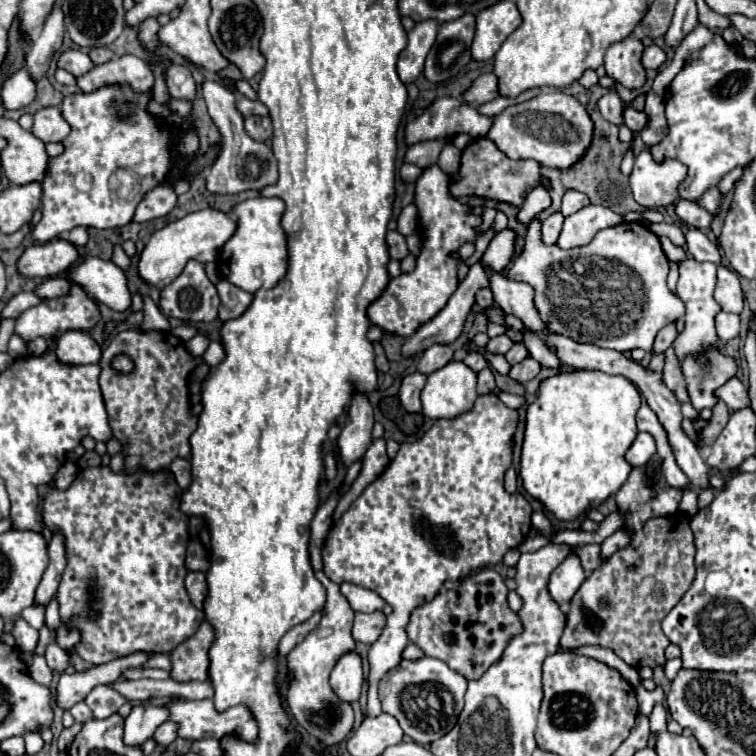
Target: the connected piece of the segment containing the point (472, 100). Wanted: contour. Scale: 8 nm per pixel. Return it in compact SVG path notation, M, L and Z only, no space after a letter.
M482 74L474 84L472 88L464 94L466 102L470 106L478 106L478 104L486 104L490 100L496 100L500 98L500 92L498 92L498 78L494 74Z

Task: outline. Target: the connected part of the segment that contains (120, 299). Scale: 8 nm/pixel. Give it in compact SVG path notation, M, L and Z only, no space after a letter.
M86 258L72 272L72 278L98 302L116 312L124 312L132 306L130 290L124 272L114 264L100 258Z

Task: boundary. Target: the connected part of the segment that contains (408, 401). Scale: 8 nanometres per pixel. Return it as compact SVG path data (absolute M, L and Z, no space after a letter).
M419 372L407 375L402 380L400 386L400 404L404 406L404 410L408 412L420 412L422 410L422 402L420 402L420 392L426 384L427 376Z

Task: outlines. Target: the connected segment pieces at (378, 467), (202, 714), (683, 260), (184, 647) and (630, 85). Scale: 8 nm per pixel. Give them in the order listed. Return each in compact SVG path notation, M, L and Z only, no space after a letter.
M380 438L376 440L372 446L369 446L362 460L362 470L360 476L352 482L350 490L342 496L342 500L338 502L338 508L334 512L334 520L338 520L342 516L342 512L346 512L350 508L350 504L364 492L364 488L374 482L390 463L390 459L386 453L386 442Z
M176 698L174 704L170 704L170 720L180 724L180 738L188 738L188 740L200 740L200 738L216 738L222 740L224 736L234 736L240 738L244 742L256 742L258 738L258 726L256 726L256 718L254 714L248 710L248 706L240 704L240 706L232 706L224 712L218 712L214 708L212 700L202 700L202 702L188 702L188 700L180 700Z
M676 250L676 254L672 254L672 260L678 262L678 266L680 266L680 278L678 278L676 294L686 304L684 328L678 334L678 338L674 340L674 344L672 344L674 350L676 350L678 362L684 362L686 356L698 358L700 354L704 354L708 350L724 350L724 344L720 342L720 338L716 338L716 330L714 330L714 318L720 312L720 306L714 300L716 264L712 264L712 262L698 262L698 260L682 254L682 250Z
M204 620L198 626L196 634L180 642L180 646L176 646L176 650L170 652L170 674L174 680L208 680L208 650L212 646L212 638L212 626L208 626L208 620Z
M628 36L606 50L606 72L612 80L628 90L640 90L646 82L646 70L640 62L644 46L640 40Z

